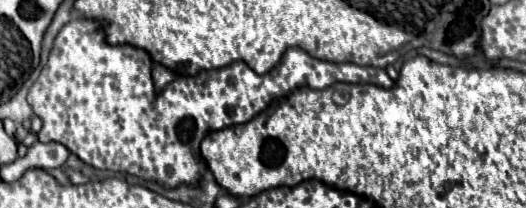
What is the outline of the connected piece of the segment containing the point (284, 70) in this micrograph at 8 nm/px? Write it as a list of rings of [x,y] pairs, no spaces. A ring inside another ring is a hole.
[[[72,18],[56,36],[54,46],[50,50],[48,62],[42,68],[38,80],[32,84],[28,92],[28,104],[34,114],[42,118],[44,126],[38,132],[40,142],[62,142],[70,148],[72,154],[78,154],[86,164],[94,168],[106,168],[116,172],[128,172],[144,180],[156,180],[162,186],[180,186],[188,182],[198,182],[206,172],[204,160],[200,158],[200,142],[212,130],[224,130],[236,124],[244,124],[252,120],[260,110],[264,110],[276,96],[284,98],[292,94],[296,88],[328,88],[334,82],[352,82],[352,84],[376,84],[382,88],[392,88],[394,80],[386,74],[384,68],[374,66],[358,66],[358,64],[334,64],[316,60],[300,48],[290,48],[278,66],[270,72],[258,76],[244,62],[232,62],[220,70],[204,70],[192,78],[176,78],[166,88],[160,98],[156,98],[152,88],[152,62],[148,54],[134,46],[108,46],[104,42],[104,32],[100,22],[92,22],[86,18]],[[132,118],[140,118],[140,124],[132,122]]]

